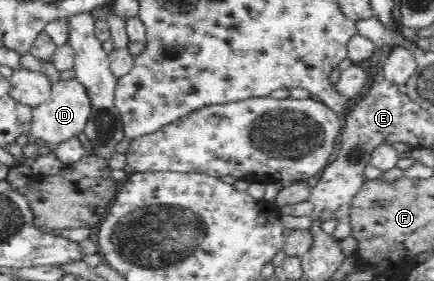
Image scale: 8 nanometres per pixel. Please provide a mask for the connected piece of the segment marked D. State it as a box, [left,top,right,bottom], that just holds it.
[29,79,93,146]

